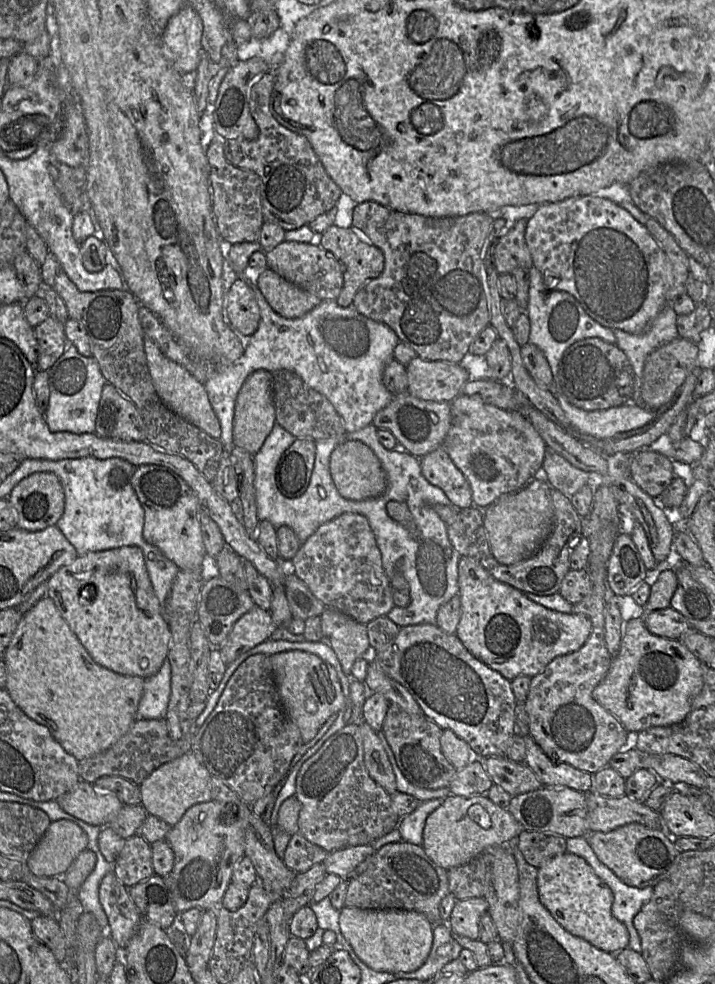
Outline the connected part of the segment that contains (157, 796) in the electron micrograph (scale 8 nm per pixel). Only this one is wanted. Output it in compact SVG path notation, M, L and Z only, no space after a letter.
M189 751L181 757L160 766L141 783L141 806L148 815L158 817L172 827L180 821L190 807L212 800L210 777L208 770Z

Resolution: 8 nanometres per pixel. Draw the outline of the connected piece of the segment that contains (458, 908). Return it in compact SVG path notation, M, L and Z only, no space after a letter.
M484 898L457 900L449 920L446 922L453 933L479 939L481 916L488 912L488 903Z

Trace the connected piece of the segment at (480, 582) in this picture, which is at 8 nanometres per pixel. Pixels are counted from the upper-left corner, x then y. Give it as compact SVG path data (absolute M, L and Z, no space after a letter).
M460 557L458 585L461 618L455 634L473 656L509 681L518 676L532 678L541 673L555 657L580 649L590 635L591 621L584 614L562 613L528 600L522 591L496 580L473 558Z

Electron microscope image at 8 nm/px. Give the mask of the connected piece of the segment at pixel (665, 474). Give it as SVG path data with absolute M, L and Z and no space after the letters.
M644 449L630 461L630 477L649 496L657 498L674 479L673 461L657 449Z

